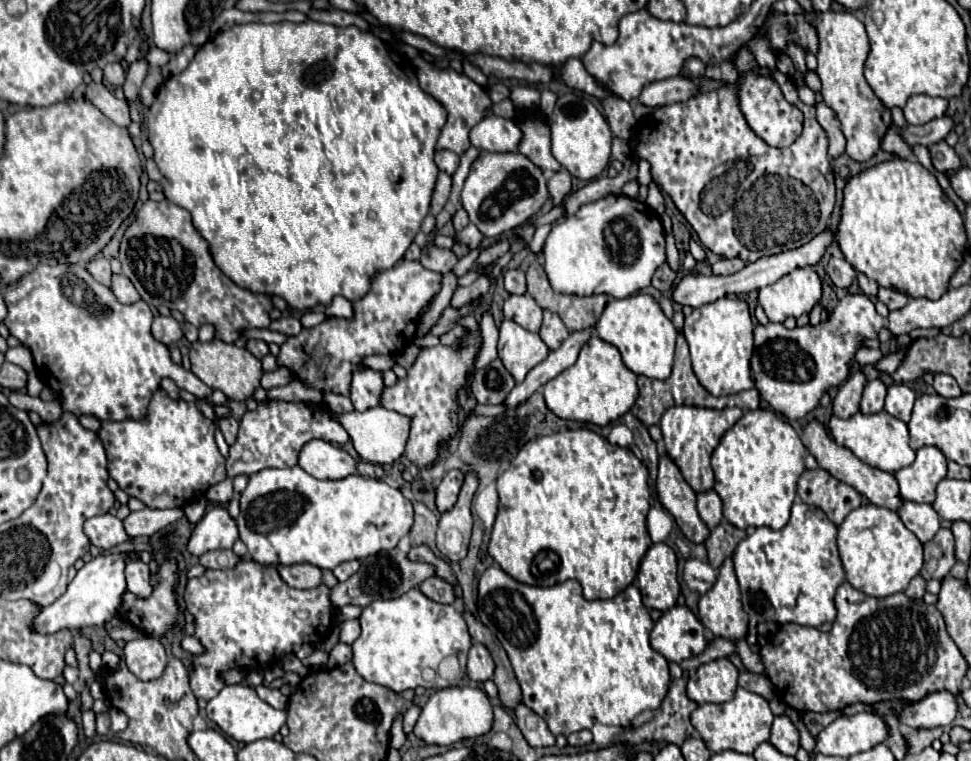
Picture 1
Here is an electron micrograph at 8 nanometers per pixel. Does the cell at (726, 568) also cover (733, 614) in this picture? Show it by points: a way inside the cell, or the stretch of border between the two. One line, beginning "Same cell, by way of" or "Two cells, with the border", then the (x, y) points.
Same cell, by way of (733, 605)

